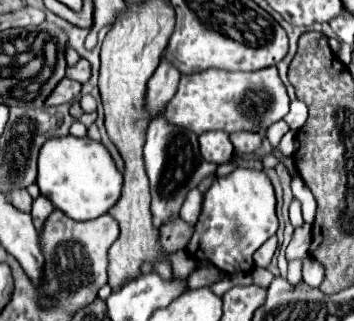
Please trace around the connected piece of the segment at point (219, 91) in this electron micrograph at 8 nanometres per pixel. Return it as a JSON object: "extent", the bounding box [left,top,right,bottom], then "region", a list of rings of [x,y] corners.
{"extent":[166,66,288,134],"region":[[[276,66],[256,72],[228,72],[228,70],[204,70],[198,74],[182,74],[178,92],[166,106],[166,120],[172,126],[186,128],[194,134],[208,130],[222,132],[258,132],[266,134],[268,126],[282,120],[288,114],[288,94],[278,78]]]}

